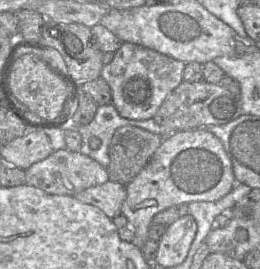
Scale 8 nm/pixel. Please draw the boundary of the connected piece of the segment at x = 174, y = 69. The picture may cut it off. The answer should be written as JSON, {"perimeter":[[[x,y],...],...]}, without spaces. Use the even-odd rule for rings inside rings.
{"perimeter":[[[123,42],[122,46],[114,53],[113,60],[104,65],[102,77],[111,89],[112,101],[119,115],[130,120],[153,119],[167,95],[183,81],[185,63],[163,55],[157,51],[142,47],[137,44]]]}

